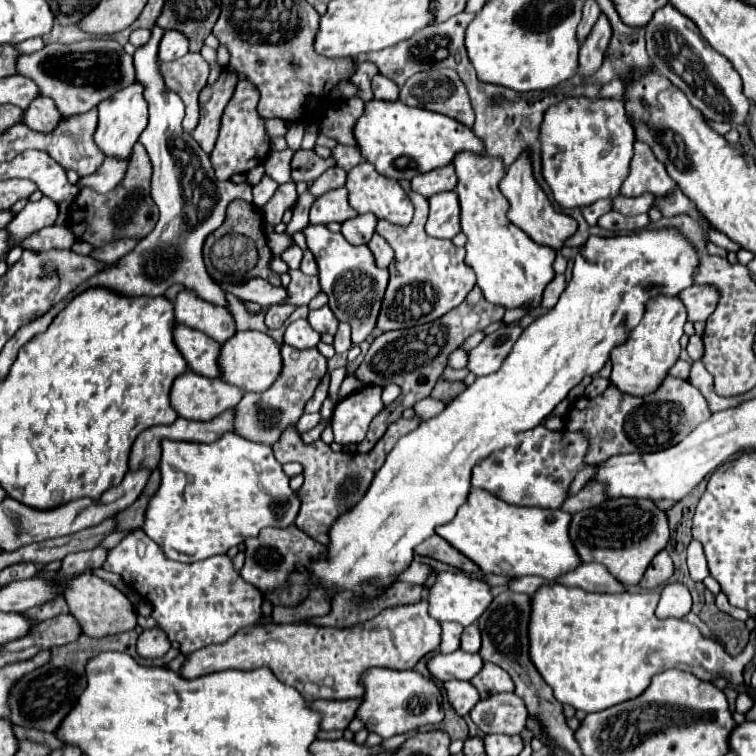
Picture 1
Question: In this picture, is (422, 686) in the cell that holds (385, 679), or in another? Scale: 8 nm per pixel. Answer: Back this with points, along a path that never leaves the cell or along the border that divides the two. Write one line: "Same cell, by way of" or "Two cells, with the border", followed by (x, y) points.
Same cell, by way of (407, 691)

